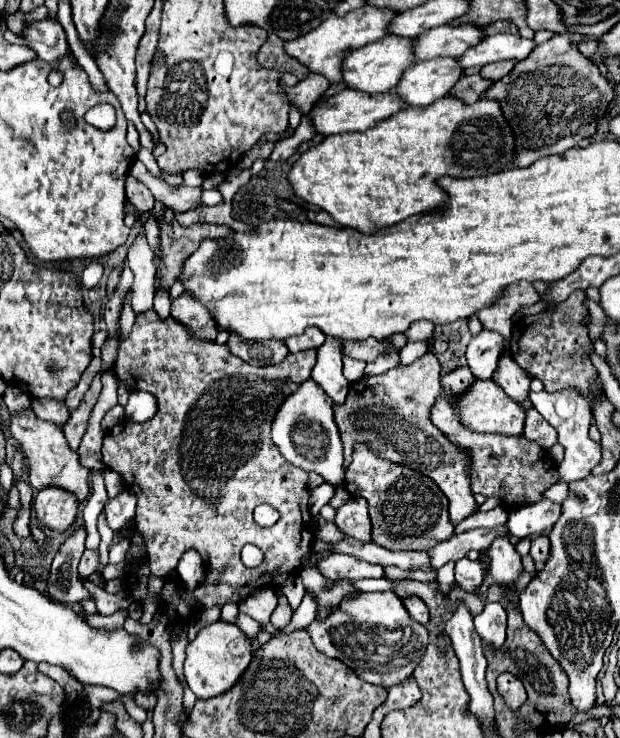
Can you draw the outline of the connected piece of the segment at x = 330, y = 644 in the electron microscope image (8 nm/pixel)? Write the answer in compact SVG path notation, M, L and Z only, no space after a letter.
M358 592L358 594L352 594L336 610L332 610L332 614L324 622L314 620L308 626L308 632L314 640L314 646L320 652L324 652L330 658L342 660L362 680L366 680L370 684L380 684L386 690L412 676L414 668L418 666L418 662L426 654L426 648L428 648L428 642L430 642L430 634L428 634L426 626L418 624L406 612L406 608L402 604L402 598L396 596L394 592Z

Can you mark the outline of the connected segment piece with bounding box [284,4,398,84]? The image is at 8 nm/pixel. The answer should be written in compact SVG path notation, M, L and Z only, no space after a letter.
M366 4L344 16L326 18L314 32L308 32L306 36L290 40L284 46L286 46L286 52L292 58L306 64L310 68L310 72L318 72L318 74L326 76L330 80L330 84L338 84L338 82L342 82L342 56L346 56L346 52L352 52L354 48L364 48L366 44L386 36L388 34L386 24L390 24L392 16L396 16L396 14L398 12L374 8L374 6Z

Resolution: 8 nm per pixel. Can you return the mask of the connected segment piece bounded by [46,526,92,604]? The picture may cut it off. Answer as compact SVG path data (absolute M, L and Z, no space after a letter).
M78 526L54 556L50 574L46 578L48 586L46 594L54 602L76 604L82 602L84 598L92 598L78 578L78 562L80 554L84 552L84 540L86 540L86 528Z

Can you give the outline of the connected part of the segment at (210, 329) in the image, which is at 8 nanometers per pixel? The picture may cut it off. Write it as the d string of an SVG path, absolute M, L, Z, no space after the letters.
M188 292L182 293L172 303L171 316L188 328L192 328L192 324L196 322L200 326L198 336L202 332L202 336L206 336L208 340L216 338L216 326L214 326L214 320L212 320L210 312Z

